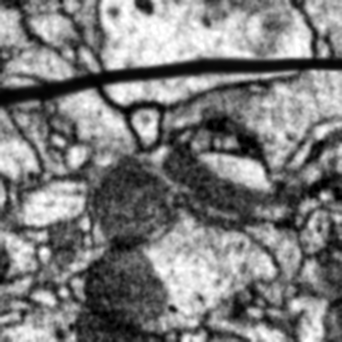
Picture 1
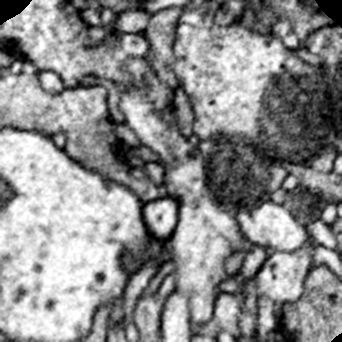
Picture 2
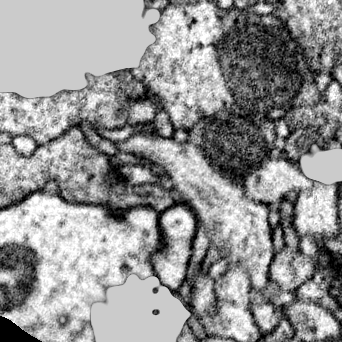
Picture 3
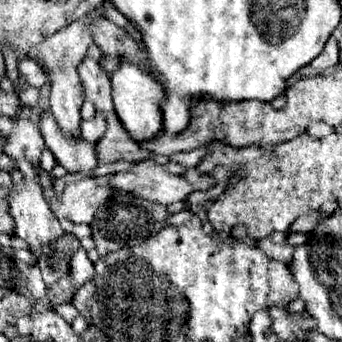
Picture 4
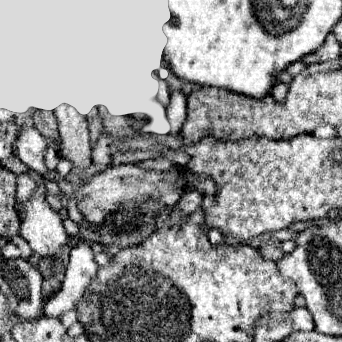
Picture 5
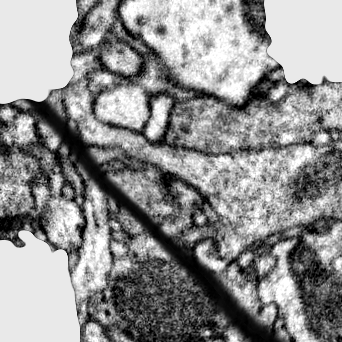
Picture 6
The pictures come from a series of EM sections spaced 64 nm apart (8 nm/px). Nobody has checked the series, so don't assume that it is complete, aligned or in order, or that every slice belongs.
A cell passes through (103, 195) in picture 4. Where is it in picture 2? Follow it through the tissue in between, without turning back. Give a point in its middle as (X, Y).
(272, 225)

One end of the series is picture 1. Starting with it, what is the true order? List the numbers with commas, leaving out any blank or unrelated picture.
1, 2, 3, 4, 5, 6

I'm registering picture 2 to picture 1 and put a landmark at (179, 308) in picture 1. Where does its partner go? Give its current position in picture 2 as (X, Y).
(272, 66)

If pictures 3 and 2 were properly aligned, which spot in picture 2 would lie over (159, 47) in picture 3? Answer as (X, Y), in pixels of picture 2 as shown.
(212, 54)

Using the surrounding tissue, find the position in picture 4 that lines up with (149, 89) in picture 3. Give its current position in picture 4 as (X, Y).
(228, 236)

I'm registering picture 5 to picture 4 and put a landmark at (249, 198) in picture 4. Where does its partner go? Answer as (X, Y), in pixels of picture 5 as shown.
(247, 199)

